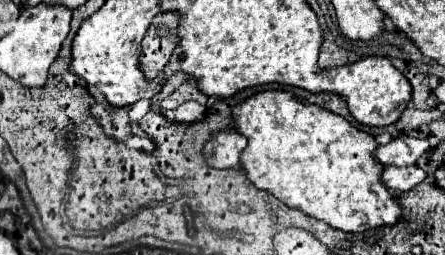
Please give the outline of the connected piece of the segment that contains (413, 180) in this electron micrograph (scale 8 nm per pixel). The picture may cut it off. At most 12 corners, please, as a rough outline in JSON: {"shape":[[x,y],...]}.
{"shape":[[384,167],[382,183],[396,193],[410,191],[424,179],[420,167]]}

